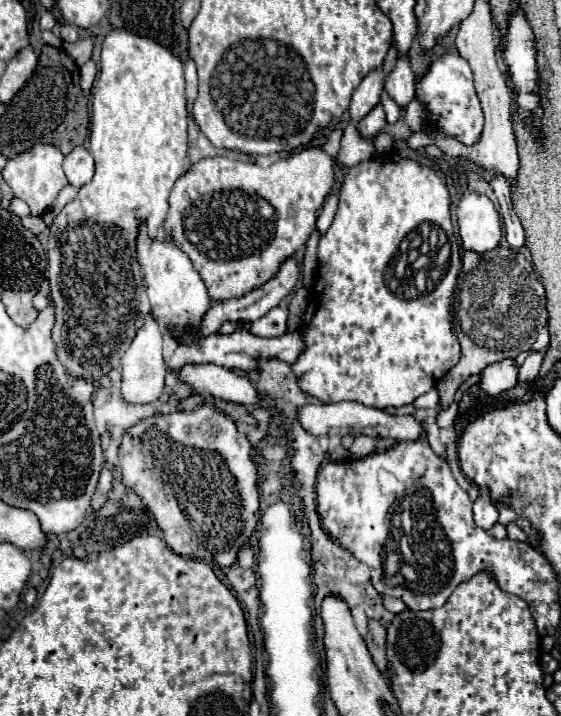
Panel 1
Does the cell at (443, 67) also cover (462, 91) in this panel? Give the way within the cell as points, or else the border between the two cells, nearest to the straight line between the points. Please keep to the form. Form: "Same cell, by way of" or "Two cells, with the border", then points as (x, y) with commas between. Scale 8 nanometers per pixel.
Same cell, by way of (450, 79)

